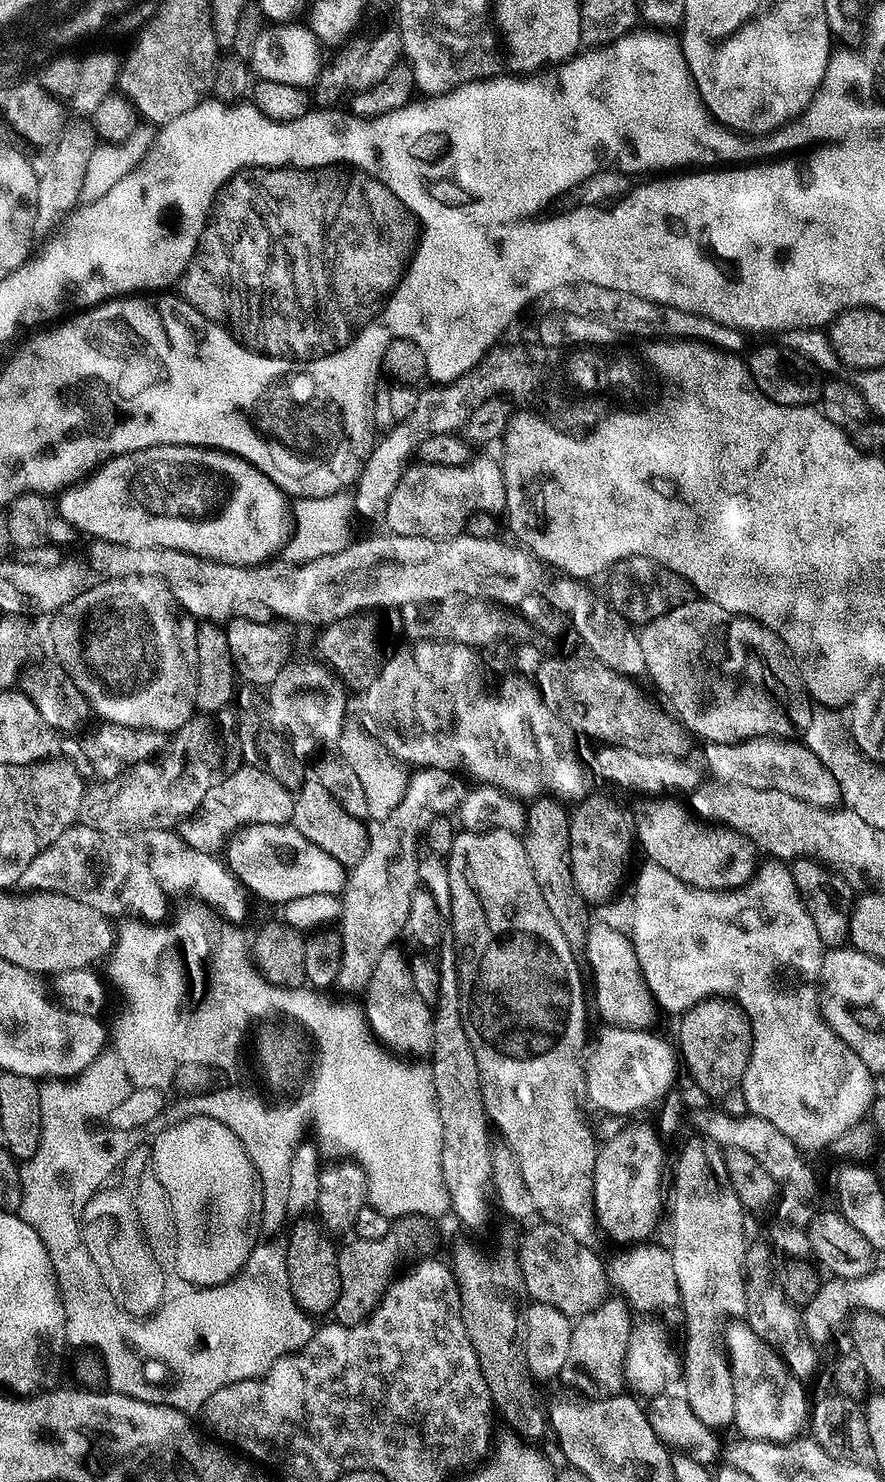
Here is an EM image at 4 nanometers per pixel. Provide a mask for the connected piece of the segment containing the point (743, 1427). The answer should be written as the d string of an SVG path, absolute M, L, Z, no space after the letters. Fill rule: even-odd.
M732 1322L728 1329L725 1327L722 1332L722 1340L728 1343L728 1352L726 1348L726 1360L730 1365L730 1371L732 1373L732 1390L736 1397L734 1398L734 1428L737 1428L739 1435L745 1440L765 1440L771 1444L786 1444L789 1440L795 1440L801 1435L800 1427L805 1427L806 1421L810 1416L810 1400L808 1402L808 1396L804 1393L804 1388L806 1388L805 1381L799 1380L797 1376L792 1373L792 1369L788 1367L784 1357L778 1355L775 1350L773 1350L769 1344L765 1342L762 1338L754 1332L754 1330L748 1325L747 1322Z

